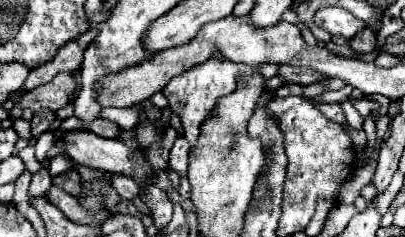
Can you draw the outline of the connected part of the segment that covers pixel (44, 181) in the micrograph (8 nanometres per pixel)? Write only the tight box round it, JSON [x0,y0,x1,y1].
[28,168,52,198]

